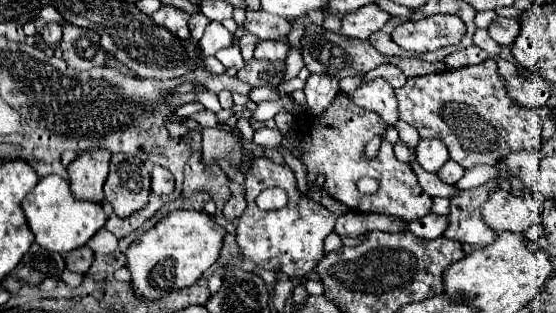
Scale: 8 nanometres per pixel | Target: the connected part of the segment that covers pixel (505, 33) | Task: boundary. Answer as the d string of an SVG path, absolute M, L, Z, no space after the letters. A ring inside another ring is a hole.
M496 17L490 27L488 27L488 33L490 37L502 45L502 47L510 47L514 43L514 37L518 35L518 19L506 19L506 17Z

